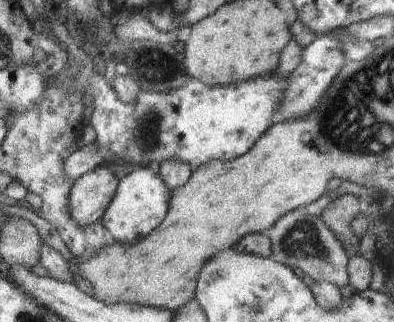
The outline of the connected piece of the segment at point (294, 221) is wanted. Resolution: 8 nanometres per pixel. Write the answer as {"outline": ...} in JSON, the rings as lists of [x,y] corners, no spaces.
{"outline":[[[303,207],[287,213],[280,218],[267,235],[272,257],[275,262],[289,267],[291,270],[301,269],[305,275],[313,278],[315,282],[330,282],[337,288],[350,284],[348,273],[349,258],[343,245],[337,237],[325,226],[321,217],[308,215]]]}

